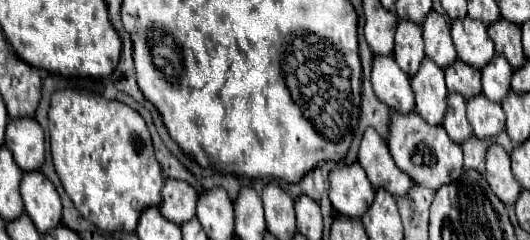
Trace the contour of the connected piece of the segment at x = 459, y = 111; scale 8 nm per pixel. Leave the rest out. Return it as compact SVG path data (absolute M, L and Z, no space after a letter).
M460 94L448 96L448 114L442 126L456 144L462 144L472 136L472 126L466 118L466 100L460 98Z

